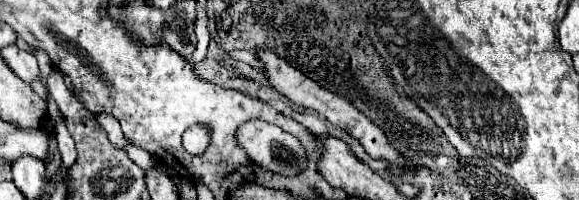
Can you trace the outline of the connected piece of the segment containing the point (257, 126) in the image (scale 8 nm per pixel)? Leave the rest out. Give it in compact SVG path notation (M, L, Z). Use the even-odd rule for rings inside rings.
M261 119L245 121L243 125L239 125L237 141L239 145L243 145L251 161L255 161L257 165L263 165L263 169L271 169L271 173L287 173L287 177L291 177L291 173L303 173L303 169L307 167L307 151L301 145L301 141L273 123L267 123Z

